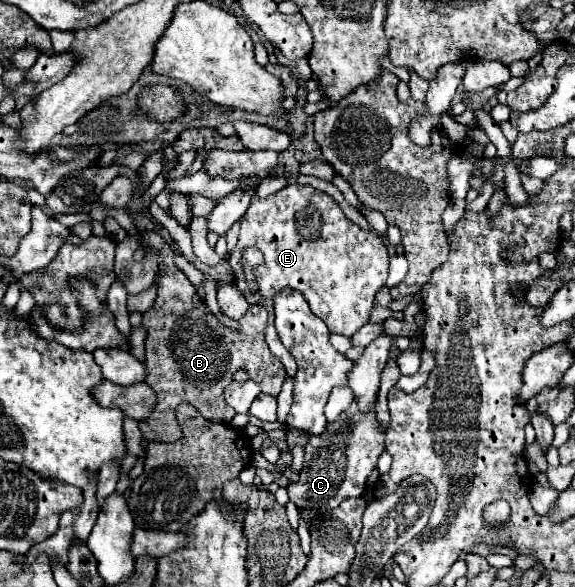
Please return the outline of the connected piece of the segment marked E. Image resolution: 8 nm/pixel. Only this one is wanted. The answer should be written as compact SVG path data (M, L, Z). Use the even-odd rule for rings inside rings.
M300 183L286 185L266 199L260 199L258 195L252 199L246 215L242 217L238 243L230 251L228 261L234 269L234 287L250 305L264 305L268 309L264 339L290 377L296 375L296 361L282 341L278 341L278 333L274 329L274 295L286 287L300 291L312 313L328 325L330 333L350 337L368 323L374 295L388 277L388 251L380 235L346 219L336 201L326 193ZM250 245L264 253L264 263L254 269L260 295L252 295L248 291L240 263L242 249Z

